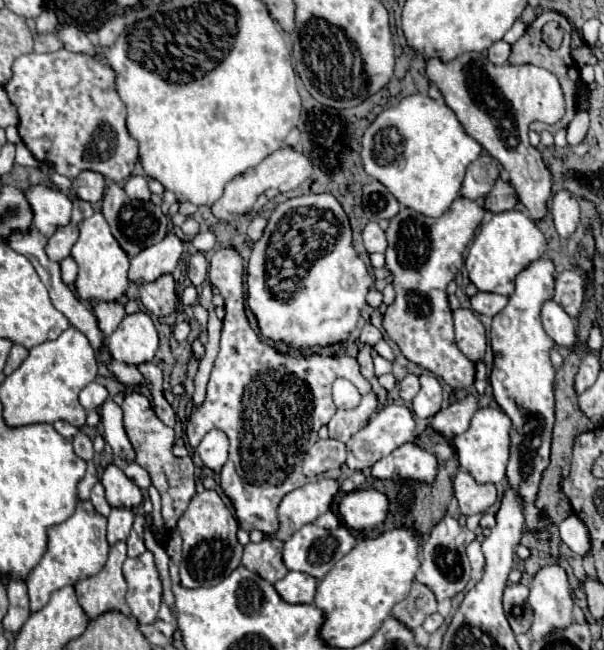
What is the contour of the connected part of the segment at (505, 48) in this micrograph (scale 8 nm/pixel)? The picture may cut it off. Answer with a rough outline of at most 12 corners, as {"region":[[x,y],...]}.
{"region":[[497,41],[489,47],[489,59],[495,65],[507,63],[511,45]]}

